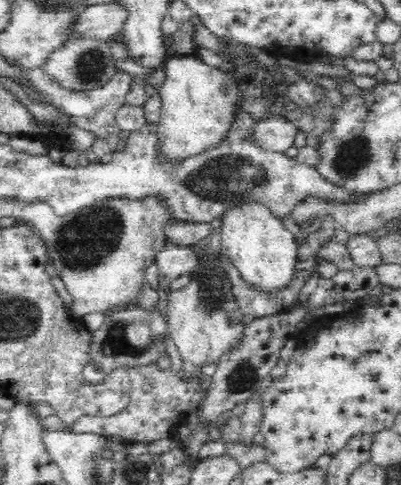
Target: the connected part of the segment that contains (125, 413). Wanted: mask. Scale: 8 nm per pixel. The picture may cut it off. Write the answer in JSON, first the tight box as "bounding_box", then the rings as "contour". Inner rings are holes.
{"bounding_box":[42,362,204,443],"contour":[[[158,362],[140,365],[137,368],[127,366],[127,371],[131,376],[131,391],[129,392],[128,404],[122,406],[116,412],[99,415],[96,413],[83,412],[72,424],[67,426],[60,414],[52,414],[42,417],[42,425],[56,431],[67,431],[71,433],[86,434],[96,432],[102,437],[116,437],[121,440],[128,439],[134,442],[148,443],[166,437],[179,435],[182,431],[177,431],[175,425],[178,421],[172,421],[168,413],[173,414],[171,406],[178,406],[183,413],[189,412],[192,408],[198,408],[204,396],[204,380],[198,373],[192,372],[178,374],[172,365],[169,368],[160,368]]]}

